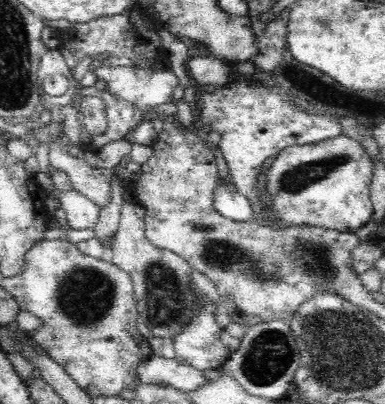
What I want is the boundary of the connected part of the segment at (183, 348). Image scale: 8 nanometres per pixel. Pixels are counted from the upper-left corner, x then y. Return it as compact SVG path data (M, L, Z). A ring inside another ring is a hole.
M193 282L192 290L196 292L197 311L192 323L188 323L184 331L173 339L176 358L199 370L221 368L232 349L227 349L221 342L219 333L224 328L220 328L216 322L216 306Z

